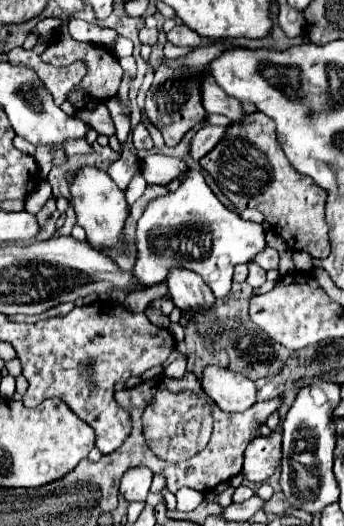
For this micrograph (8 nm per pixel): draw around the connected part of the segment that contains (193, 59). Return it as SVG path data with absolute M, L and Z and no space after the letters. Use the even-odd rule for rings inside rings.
M276 25L272 29L272 33L264 39L226 39L226 41L212 41L208 45L202 45L202 47L196 47L194 51L190 51L188 55L184 57L178 57L178 59L166 59L162 65L156 67L156 77L154 77L154 85L150 87L148 91L148 97L146 97L146 115L148 119L162 131L164 135L164 141L168 147L176 147L182 137L194 129L196 125L204 123L208 113L202 105L202 91L200 91L200 81L202 77L210 71L210 63L214 59L218 59L226 49L230 47L244 47L244 49L264 49L266 45L270 45L272 49L278 49L278 51L286 51L294 45L302 45L306 43L304 37L296 37L296 39L290 39L284 35L284 31Z

